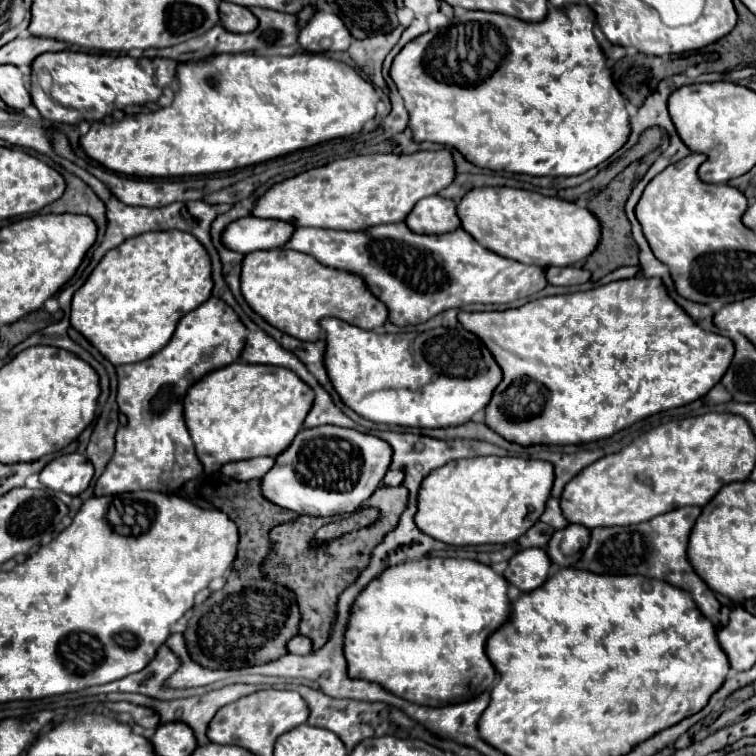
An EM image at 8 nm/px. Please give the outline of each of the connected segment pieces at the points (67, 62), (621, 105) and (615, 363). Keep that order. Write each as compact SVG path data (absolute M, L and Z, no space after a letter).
M59 51L45 53L37 57L31 65L33 71L49 69L53 77L53 87L43 91L35 77L31 75L31 99L39 109L43 119L55 123L75 125L81 119L101 121L113 109L123 109L125 105L143 105L147 101L157 101L163 89L173 81L177 61L173 59L149 59L149 57L129 57L129 55L93 55L83 51Z
M567 5L563 9L549 9L547 17L539 23L527 23L503 13L487 13L487 11L465 11L461 17L455 17L453 23L439 31L427 31L413 41L409 41L399 55L393 59L391 65L391 79L395 81L405 107L409 111L409 129L413 133L413 141L431 141L439 145L447 145L457 149L469 163L477 167L485 167L491 171L511 171L511 173L525 173L525 175L581 175L605 159L609 159L629 137L629 117L625 109L625 99L619 89L611 81L609 69L605 69L605 55L599 43L593 37L595 15L587 5Z
M645 277L611 281L583 293L543 297L507 311L459 313L457 321L491 349L503 369L503 379L485 407L485 425L523 447L607 439L649 415L687 405L719 383L735 353L727 337L703 331L667 295L663 283Z

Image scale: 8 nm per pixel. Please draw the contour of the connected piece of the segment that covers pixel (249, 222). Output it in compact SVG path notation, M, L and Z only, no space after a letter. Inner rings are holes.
M243 217L239 221L233 221L221 233L221 243L231 251L247 255L251 251L275 249L285 245L285 241L291 237L293 231L295 227L285 221Z

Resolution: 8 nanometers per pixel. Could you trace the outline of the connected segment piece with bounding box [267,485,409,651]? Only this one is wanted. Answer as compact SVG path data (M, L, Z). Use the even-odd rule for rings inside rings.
M381 485L365 503L363 507L375 507L379 509L381 517L363 529L345 533L343 537L337 537L335 541L317 543L313 547L313 533L309 531L309 523L319 523L319 517L297 517L289 523L281 523L275 529L271 529L271 549L267 557L267 579L283 585L285 589L291 589L297 595L301 621L299 621L299 635L311 637L313 651L321 649L321 645L327 641L329 629L331 629L331 617L335 617L335 603L341 591L355 581L359 571L367 565L371 549L385 537L387 531L391 531L399 515L403 513L407 505L407 489L403 485L399 487L385 487ZM271 561L277 561L279 567L271 565Z

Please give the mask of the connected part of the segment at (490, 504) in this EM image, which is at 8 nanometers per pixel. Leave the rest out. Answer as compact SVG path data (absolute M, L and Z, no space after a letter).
M475 457L449 461L423 479L417 497L415 525L429 537L449 545L511 543L519 539L541 517L553 487L553 467L547 461L527 461L515 457Z

